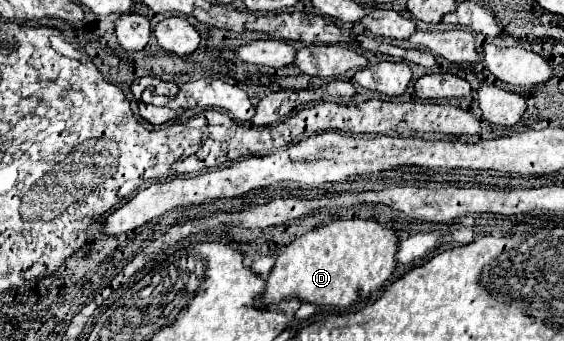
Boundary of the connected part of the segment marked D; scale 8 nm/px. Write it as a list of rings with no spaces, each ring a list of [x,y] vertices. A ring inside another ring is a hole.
[[[339,219],[313,229],[289,243],[277,257],[265,281],[261,307],[283,299],[299,299],[313,305],[333,305],[345,309],[381,289],[381,285],[391,277],[395,269],[397,243],[395,231],[365,219]]]

